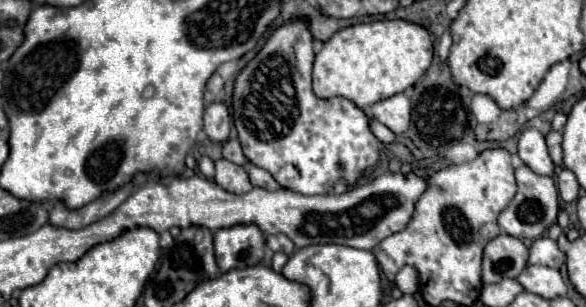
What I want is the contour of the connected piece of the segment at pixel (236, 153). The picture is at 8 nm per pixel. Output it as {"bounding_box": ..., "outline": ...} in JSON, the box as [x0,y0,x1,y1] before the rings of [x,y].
{"bounding_box":[222,140,248,166],"outline":[[[226,140],[222,144],[222,156],[234,164],[240,164],[240,166],[246,166],[248,160],[246,156],[242,154],[242,148],[240,148],[240,142],[238,140]]]}

